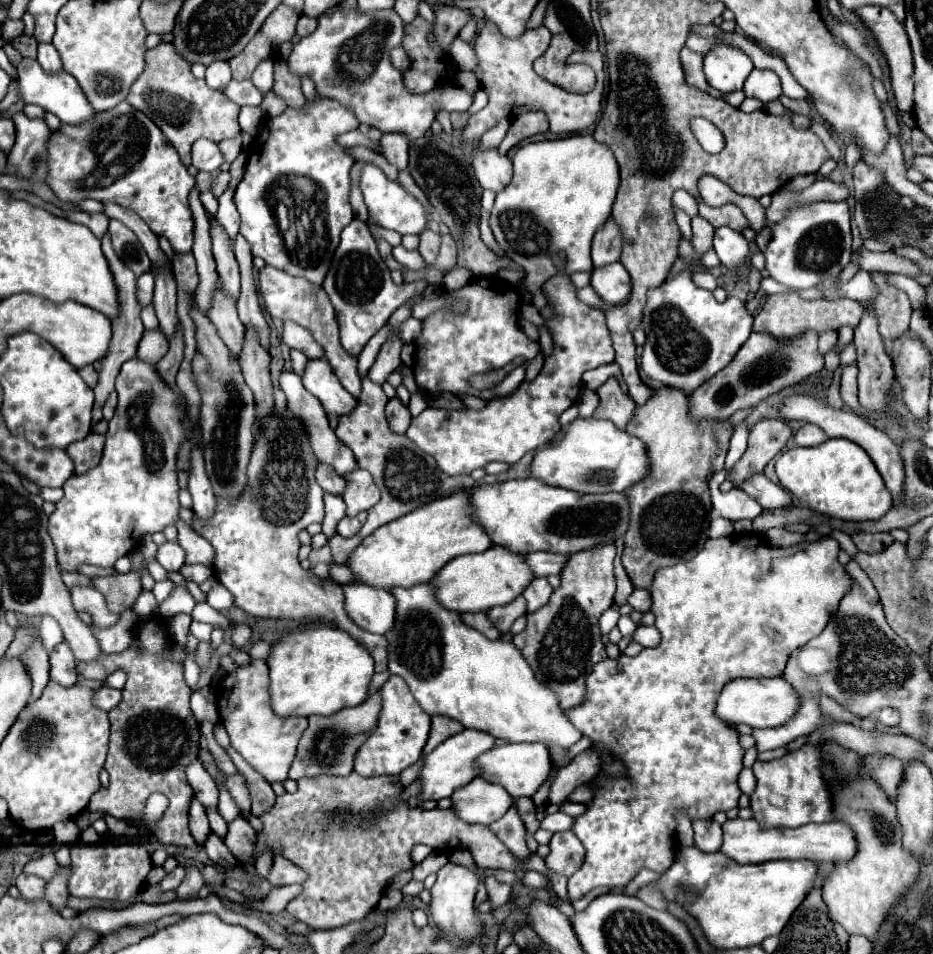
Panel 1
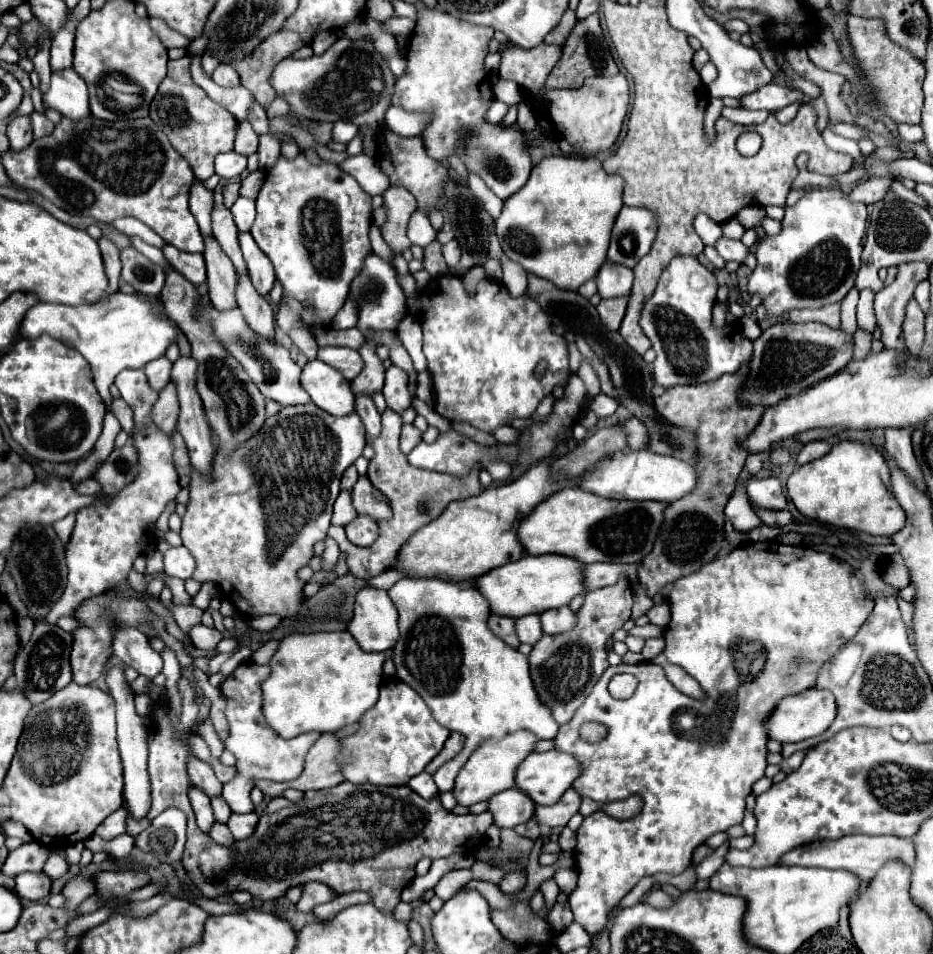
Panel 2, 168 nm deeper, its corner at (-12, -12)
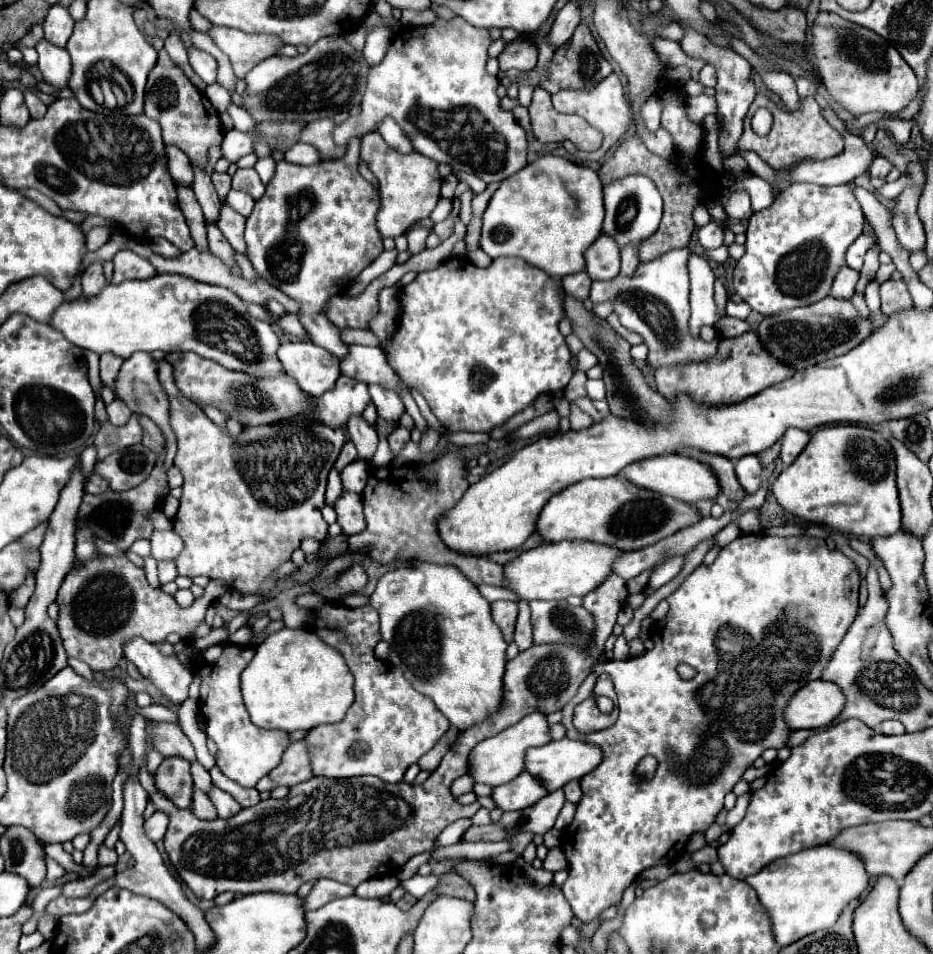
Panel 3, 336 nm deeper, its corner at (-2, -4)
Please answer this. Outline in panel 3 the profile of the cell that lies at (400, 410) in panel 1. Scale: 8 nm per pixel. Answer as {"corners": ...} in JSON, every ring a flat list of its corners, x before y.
{"corners":[[398,425,398,427,390,433,390,437,388,437,388,443,390,443,392,455,398,455,398,451,402,449,402,445,404,445,408,439,410,439,410,431,408,431,406,427]]}

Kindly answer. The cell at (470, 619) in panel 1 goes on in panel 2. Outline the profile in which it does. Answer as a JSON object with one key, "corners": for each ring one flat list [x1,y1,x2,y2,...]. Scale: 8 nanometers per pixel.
{"corners":[[494,613,488,623,490,623,490,629,492,629,500,639,504,639,510,647,518,647,518,645,520,645,512,617,504,617,504,615,496,615,496,613]]}

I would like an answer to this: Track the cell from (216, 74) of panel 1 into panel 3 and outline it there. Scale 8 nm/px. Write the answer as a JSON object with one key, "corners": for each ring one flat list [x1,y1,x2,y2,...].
{"corners":[[192,49,192,51,188,53,188,57,190,57,192,69,202,77,204,83,208,83,208,85,210,85,210,83,216,83,218,63,216,63,216,59,214,59,212,55,208,55,208,53,200,51,200,49]]}

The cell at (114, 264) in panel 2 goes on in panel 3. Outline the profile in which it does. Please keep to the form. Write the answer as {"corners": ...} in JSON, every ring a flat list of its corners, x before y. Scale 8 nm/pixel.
{"corners":[[94,261,86,267,86,271,82,273,80,277,80,283,82,283,82,289,86,295,96,295,104,285,106,285,106,279,104,279,104,269,102,269,102,261]]}

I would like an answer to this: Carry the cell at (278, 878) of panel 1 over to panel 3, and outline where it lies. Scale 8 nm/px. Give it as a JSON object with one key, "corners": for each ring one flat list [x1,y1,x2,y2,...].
{"corners":[[318,879,316,885,312,887,312,891,308,893,308,897,304,897,304,909,320,909,322,905,326,905,332,899,338,897,348,897,354,893,354,887,332,881,332,879]]}

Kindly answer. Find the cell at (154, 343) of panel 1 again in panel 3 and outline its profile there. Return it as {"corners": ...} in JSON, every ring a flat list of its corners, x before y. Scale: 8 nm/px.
{"corners":[[142,351,134,353,130,359,124,361,124,365,118,373,116,395,126,401,130,411,146,415,148,419,152,419,162,429,162,433,166,437,166,461,172,463,174,455,176,455,176,435,174,435,174,431,170,427,170,421,168,421,168,397,166,397,166,391,162,389,162,385,158,381,156,371,158,371,158,365,156,365,156,361,152,359,150,353,142,353]]}

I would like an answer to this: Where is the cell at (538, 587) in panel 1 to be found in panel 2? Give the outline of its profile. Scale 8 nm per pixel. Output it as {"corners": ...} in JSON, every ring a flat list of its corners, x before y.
{"corners":[[560,607,560,609,548,609,540,615,542,621,542,631,546,635,560,635,576,625,576,613,570,611,570,607]]}

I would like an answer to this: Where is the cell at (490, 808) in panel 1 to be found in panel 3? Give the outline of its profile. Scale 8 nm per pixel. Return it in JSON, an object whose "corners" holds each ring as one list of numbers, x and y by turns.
{"corners":[[522,771,514,781,508,781,506,785,494,787,492,799,498,809,502,811,518,811,534,805,540,797,544,797,548,791,542,789,538,779,530,777,530,773]]}

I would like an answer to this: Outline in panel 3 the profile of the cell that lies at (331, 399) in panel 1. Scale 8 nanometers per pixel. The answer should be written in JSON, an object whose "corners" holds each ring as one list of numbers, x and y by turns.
{"corners":[[308,341,284,343,278,349,278,359,282,361,286,375,312,397,322,397,322,393,330,391,340,377,338,357]]}

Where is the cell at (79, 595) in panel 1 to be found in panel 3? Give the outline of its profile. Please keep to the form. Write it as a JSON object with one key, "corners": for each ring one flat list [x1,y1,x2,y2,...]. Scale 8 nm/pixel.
{"corners":[[132,637,130,641,126,641,124,657,138,667,142,677,152,681,170,703,180,705,188,699,192,671,180,665,176,657,160,655,158,645,148,643,142,637]]}

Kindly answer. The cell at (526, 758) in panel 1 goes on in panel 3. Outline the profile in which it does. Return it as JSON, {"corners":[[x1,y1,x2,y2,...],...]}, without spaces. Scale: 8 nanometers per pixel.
{"corners":[[566,737,560,741,550,741,544,747,534,747,526,751,526,771,530,771,532,777,540,779,548,791,556,791,572,779,582,779,586,773,596,769,600,761,602,753,596,745,584,741,570,741]]}

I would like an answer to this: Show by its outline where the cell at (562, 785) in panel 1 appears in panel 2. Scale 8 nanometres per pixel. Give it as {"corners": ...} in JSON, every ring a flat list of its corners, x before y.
{"corners":[[568,789,558,803,554,805,538,805,536,807,536,821,538,825,546,825,546,827,566,827,566,823,570,821,570,817,578,811,580,807,580,795,574,789]]}

